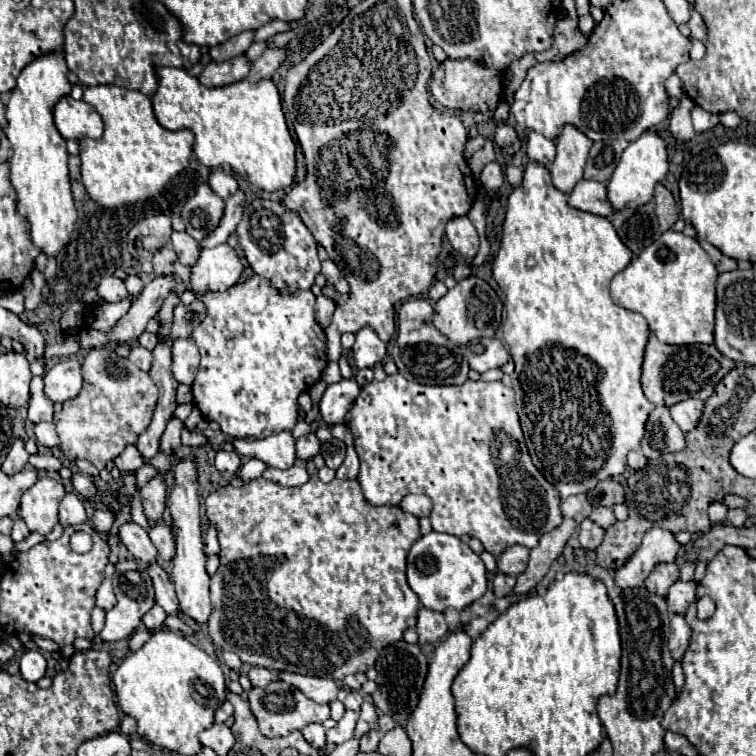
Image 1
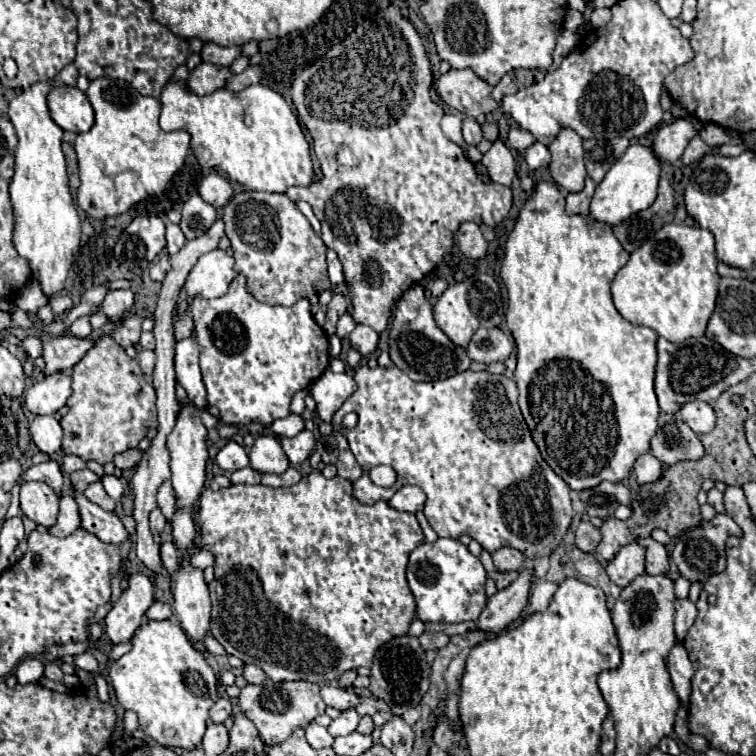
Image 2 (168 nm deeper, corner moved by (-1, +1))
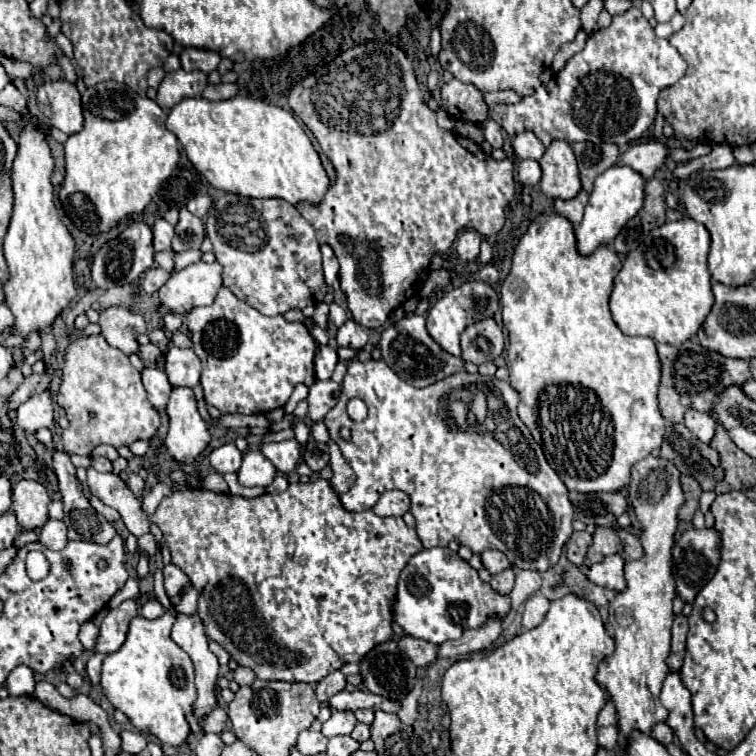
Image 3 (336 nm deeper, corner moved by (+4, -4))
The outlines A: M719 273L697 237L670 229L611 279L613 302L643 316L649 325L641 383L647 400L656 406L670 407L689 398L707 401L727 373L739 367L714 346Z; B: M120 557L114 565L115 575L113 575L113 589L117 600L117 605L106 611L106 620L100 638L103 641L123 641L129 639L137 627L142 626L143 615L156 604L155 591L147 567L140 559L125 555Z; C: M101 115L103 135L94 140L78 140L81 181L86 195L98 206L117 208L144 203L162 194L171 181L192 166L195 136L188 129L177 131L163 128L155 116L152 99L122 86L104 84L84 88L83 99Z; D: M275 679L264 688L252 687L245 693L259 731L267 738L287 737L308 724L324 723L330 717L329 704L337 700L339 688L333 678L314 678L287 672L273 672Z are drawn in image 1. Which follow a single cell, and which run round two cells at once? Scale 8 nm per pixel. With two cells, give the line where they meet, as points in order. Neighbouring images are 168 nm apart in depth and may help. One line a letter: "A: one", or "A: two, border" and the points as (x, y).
A: two, border (650, 333), (653, 333), (663, 343), (690, 344), (698, 342), (713, 344)
B: one
C: one
D: two, border (275, 678), (277, 677), (289, 682), (309, 698), (328, 705)

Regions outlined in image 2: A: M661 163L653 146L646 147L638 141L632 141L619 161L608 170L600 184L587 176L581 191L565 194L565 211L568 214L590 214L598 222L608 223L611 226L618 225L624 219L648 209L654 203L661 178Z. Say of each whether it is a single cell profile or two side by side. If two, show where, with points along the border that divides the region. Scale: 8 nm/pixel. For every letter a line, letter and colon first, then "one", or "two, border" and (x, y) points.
A: two, border (597, 184), (591, 196), (589, 213)

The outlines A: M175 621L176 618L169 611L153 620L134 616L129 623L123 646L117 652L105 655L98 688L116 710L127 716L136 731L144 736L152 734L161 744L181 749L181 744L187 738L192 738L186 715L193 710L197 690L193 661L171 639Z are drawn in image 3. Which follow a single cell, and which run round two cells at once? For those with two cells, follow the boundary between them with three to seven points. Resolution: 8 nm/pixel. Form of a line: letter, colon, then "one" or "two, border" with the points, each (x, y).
A: one

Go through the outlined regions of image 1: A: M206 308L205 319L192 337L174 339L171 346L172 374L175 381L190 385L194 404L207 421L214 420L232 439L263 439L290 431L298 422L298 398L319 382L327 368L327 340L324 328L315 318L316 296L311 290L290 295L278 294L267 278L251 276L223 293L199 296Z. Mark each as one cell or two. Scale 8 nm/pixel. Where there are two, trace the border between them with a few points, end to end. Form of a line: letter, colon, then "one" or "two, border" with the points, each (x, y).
A: two, border (192, 337), (199, 353), (199, 362), (191, 385)

